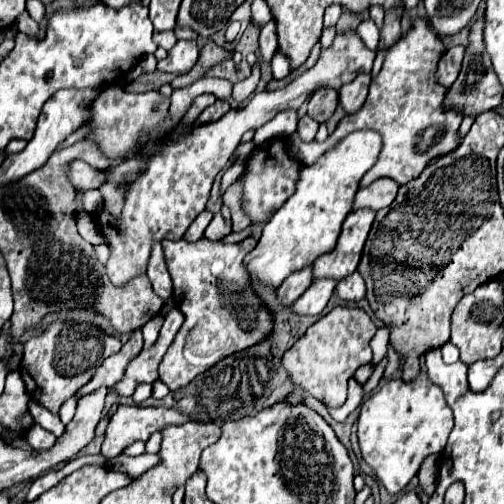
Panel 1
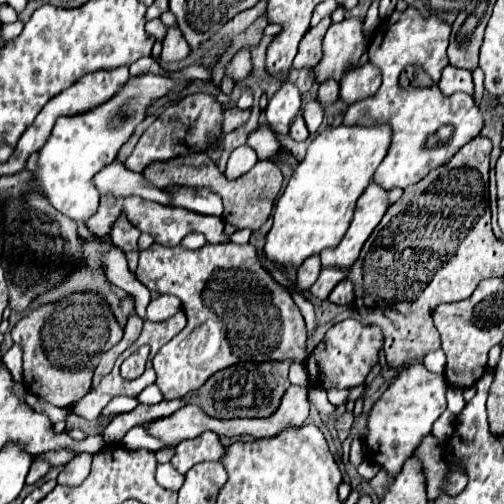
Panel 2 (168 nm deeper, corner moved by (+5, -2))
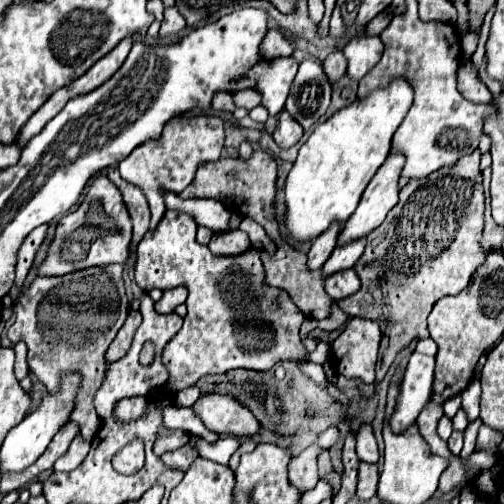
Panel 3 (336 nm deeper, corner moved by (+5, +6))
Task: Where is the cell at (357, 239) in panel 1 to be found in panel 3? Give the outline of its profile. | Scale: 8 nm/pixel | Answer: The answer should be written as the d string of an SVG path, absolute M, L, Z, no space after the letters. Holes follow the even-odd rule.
M390 154L390 158L378 168L374 178L366 186L356 212L338 234L338 246L368 236L384 222L390 208L398 202L398 178L402 164L402 154Z

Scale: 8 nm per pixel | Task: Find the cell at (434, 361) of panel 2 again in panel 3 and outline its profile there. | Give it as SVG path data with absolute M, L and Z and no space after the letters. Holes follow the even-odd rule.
M424 338L424 340L418 340L416 352L420 352L420 354L426 354L426 356L436 356L436 352L438 352L438 346L434 344L434 340L432 340L432 338Z

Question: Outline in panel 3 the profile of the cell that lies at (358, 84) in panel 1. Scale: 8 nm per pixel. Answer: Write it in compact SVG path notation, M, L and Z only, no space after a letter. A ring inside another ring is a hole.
M356 36L352 38L346 48L344 48L344 56L348 60L348 70L346 74L352 80L362 80L370 68L374 68L374 64L378 64L378 60L382 58L382 40L378 36Z

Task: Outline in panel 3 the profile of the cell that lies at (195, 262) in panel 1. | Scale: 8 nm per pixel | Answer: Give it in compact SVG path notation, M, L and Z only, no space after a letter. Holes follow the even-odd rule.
M166 210L162 222L154 232L146 232L138 244L138 262L136 262L136 284L150 292L150 288L188 288L188 314L184 318L184 326L180 332L166 344L162 350L162 362L168 370L168 380L176 390L184 390L194 386L206 374L222 374L234 368L250 368L250 370L268 370L278 362L294 362L302 364L302 360L310 360L310 352L300 340L300 324L304 322L304 314L294 306L290 296L280 288L270 288L266 280L266 272L260 260L262 250L250 248L242 256L214 256L208 246L196 242L196 222L190 214Z

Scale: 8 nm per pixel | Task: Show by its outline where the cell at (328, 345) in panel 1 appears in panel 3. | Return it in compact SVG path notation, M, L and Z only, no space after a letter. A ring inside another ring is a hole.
M350 318L344 332L332 342L332 362L338 374L360 378L370 384L376 380L380 326L368 318Z

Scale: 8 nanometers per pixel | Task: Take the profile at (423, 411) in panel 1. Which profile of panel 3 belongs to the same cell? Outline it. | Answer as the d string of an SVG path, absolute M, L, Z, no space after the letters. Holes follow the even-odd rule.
M414 352L400 382L394 412L388 418L388 426L392 428L392 432L404 432L416 422L418 414L426 408L426 404L430 404L430 396L434 394L432 388L434 358Z

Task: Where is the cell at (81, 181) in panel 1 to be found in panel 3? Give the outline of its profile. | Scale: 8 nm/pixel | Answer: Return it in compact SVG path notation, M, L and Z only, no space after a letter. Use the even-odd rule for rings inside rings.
M162 192L162 198L166 208L194 216L198 224L210 228L212 232L228 230L228 218L232 212L216 198L182 198L176 192Z

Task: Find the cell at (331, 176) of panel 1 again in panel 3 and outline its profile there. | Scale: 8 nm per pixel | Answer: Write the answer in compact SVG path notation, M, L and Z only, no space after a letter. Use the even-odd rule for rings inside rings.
M394 80L388 88L378 88L366 98L338 110L326 122L316 126L310 138L300 146L298 158L286 178L286 214L288 234L298 242L316 240L330 224L344 224L356 210L360 196L376 170L390 152L390 140L408 108L412 106L412 88L406 80Z

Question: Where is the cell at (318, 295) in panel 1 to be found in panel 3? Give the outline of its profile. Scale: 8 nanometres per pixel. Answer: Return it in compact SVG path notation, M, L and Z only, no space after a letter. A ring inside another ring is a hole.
M362 238L362 240L346 244L346 246L336 246L334 252L332 252L332 256L322 266L322 278L330 276L334 272L342 272L342 270L352 268L356 264L356 260L362 256L364 244L366 244L366 240Z

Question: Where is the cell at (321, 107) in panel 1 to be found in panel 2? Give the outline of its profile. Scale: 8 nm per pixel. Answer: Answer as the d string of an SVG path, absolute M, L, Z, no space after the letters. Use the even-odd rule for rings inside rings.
M336 80L322 82L318 88L318 102L322 102L324 106L330 106L332 102L338 100L338 90L340 90L340 86Z

